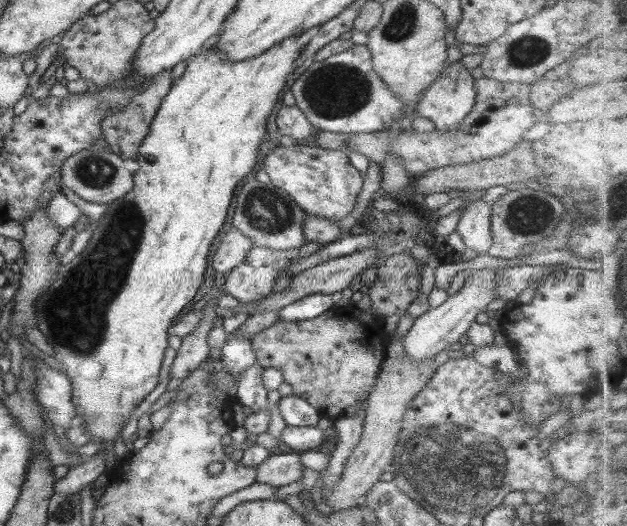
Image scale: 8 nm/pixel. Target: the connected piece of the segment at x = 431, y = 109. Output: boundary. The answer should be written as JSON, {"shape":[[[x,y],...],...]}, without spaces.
{"shape":[[[446,61],[444,69],[439,75],[439,78],[433,82],[431,86],[426,88],[426,91],[420,96],[420,103],[418,104],[417,115],[428,118],[434,124],[435,129],[441,132],[457,131],[460,124],[470,115],[476,103],[476,92],[474,89],[474,78],[471,77],[471,70],[458,64],[454,66],[453,63]]]}

